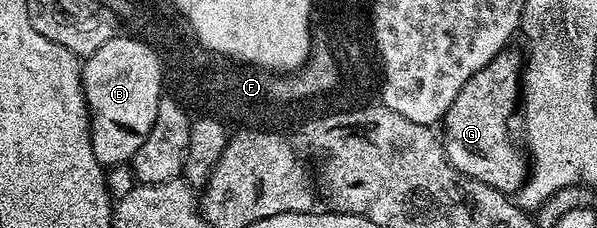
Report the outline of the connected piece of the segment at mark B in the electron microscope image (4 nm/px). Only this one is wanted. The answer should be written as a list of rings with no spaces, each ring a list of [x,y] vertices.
[[[125,34],[116,35],[104,42],[104,46],[96,50],[96,54],[85,57],[82,64],[82,89],[86,95],[86,104],[90,108],[92,150],[103,166],[125,165],[133,161],[140,146],[144,146],[160,110],[164,95],[164,60],[145,39],[137,39],[133,40]]]

